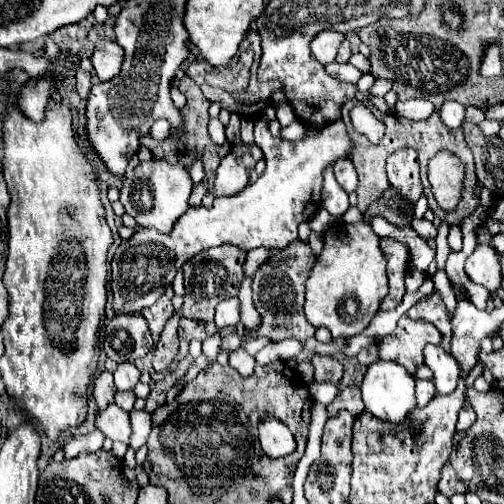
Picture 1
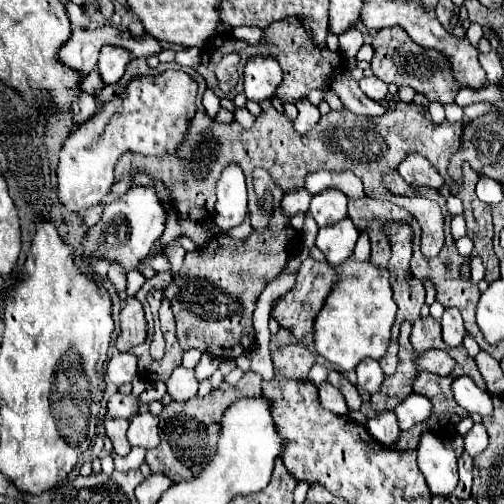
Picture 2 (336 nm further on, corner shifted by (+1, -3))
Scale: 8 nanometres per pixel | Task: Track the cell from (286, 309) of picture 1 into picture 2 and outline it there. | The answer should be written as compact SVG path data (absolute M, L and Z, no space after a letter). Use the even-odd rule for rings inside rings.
M308 256L302 266L300 266L300 272L298 272L298 278L296 278L296 284L292 290L288 290L282 298L278 298L272 306L272 312L270 316L276 318L276 322L290 330L294 334L296 340L300 340L302 344L310 346L312 344L312 326L314 326L314 318L318 314L318 310L322 308L324 304L324 298L328 296L332 284L334 284L334 270L326 264L326 262L316 262L312 256Z

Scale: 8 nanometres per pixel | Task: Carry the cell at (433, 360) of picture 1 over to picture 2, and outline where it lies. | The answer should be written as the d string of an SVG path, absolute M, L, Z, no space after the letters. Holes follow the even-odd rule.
M460 376L452 382L452 392L454 392L454 400L468 410L470 414L492 414L492 398L488 392L480 390L468 376Z

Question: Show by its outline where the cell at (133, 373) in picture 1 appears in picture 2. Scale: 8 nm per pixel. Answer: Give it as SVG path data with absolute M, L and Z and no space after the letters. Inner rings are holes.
M130 352L114 354L110 358L110 362L106 364L106 376L116 386L132 382L136 378L136 374L138 374L138 370L136 370L136 356L130 354Z

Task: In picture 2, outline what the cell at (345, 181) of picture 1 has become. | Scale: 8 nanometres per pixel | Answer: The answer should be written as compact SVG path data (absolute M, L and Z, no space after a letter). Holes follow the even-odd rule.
M328 188L320 194L316 194L310 202L310 212L314 216L314 220L320 226L328 226L334 224L342 218L346 218L348 212L348 198L342 190L336 188Z

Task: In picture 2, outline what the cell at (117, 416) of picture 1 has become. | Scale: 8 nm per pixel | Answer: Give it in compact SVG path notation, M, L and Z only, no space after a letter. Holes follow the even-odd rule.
M150 412L136 414L136 416L130 420L128 442L130 442L132 446L140 446L140 448L156 448L156 446L160 444L158 418L152 416Z

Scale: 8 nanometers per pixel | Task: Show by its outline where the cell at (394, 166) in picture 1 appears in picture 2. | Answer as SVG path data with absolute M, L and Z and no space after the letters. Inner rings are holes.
M410 152L398 166L400 176L410 186L428 186L428 188L440 188L444 184L442 176L436 172L436 168L420 154Z

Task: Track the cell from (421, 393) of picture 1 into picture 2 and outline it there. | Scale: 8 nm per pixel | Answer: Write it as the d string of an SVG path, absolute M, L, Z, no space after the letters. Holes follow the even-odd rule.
M410 394L402 404L398 404L394 408L396 416L398 416L398 424L402 430L410 430L412 426L426 422L430 412L432 412L432 404L426 400L426 396L422 394Z

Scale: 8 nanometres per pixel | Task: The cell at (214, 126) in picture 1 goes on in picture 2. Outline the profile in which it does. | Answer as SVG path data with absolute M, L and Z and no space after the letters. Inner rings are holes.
M206 90L206 94L204 94L204 108L210 118L214 118L216 112L220 110L220 98L212 90Z

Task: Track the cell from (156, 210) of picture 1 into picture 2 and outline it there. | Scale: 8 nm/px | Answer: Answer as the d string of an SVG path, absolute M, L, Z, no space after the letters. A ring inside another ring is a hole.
M134 186L118 202L110 202L104 206L102 220L86 234L84 256L118 260L126 268L126 272L130 272L140 260L150 254L154 242L164 232L164 220L166 210L158 200L156 190L152 186Z

